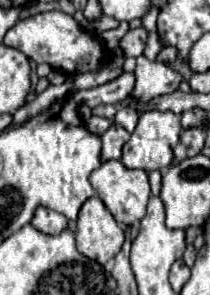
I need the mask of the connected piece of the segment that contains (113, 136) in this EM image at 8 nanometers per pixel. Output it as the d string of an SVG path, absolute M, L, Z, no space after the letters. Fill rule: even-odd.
M113 124L103 136L103 150L101 150L101 162L107 160L121 160L121 148L129 140L129 132L117 124Z

